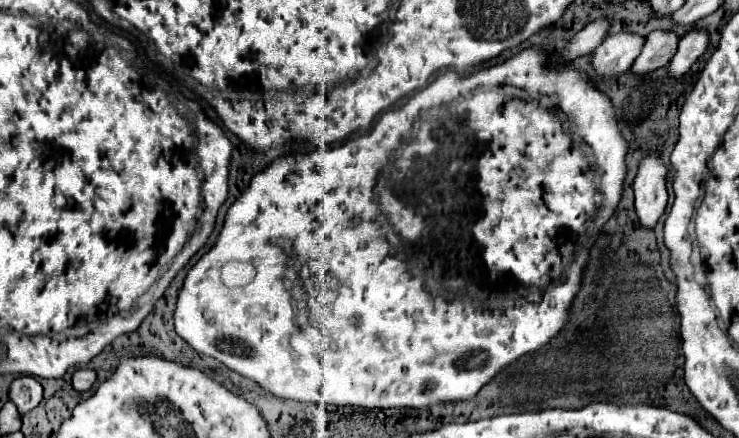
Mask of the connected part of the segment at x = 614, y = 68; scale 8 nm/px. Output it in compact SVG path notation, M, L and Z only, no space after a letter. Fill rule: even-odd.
M620 32L608 36L596 50L592 58L594 68L604 68L604 76L618 76L626 72L634 58L644 48L646 38L632 32Z

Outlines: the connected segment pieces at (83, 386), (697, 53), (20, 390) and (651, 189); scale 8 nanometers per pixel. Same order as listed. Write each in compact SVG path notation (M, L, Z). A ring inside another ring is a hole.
M76 370L72 376L72 388L78 392L90 390L92 384L96 380L96 372L94 370Z
M704 28L688 30L678 44L678 52L674 54L674 58L668 64L668 76L680 78L682 74L686 74L690 70L690 66L704 54L708 42L710 42L708 30L704 30Z
M18 376L8 392L14 406L20 410L20 414L26 414L28 410L36 408L42 400L42 386L32 376Z
M656 154L646 156L638 168L638 176L634 180L634 196L636 214L644 228L654 228L666 210L666 174L668 168L660 162Z

